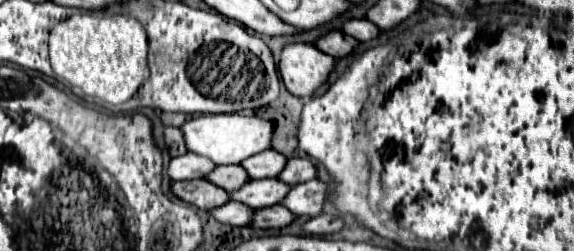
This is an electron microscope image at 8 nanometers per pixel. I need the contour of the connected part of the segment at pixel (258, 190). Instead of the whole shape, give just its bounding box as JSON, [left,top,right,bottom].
[229,179,289,209]

